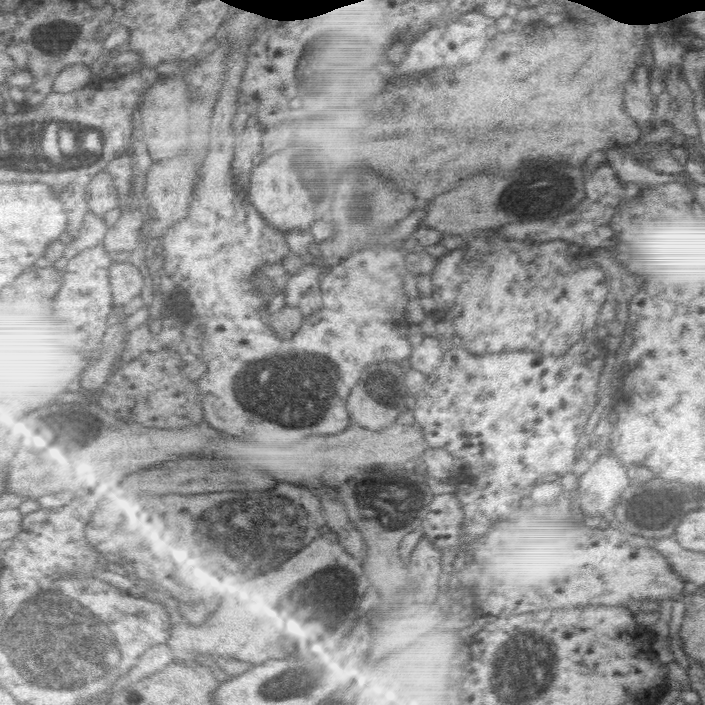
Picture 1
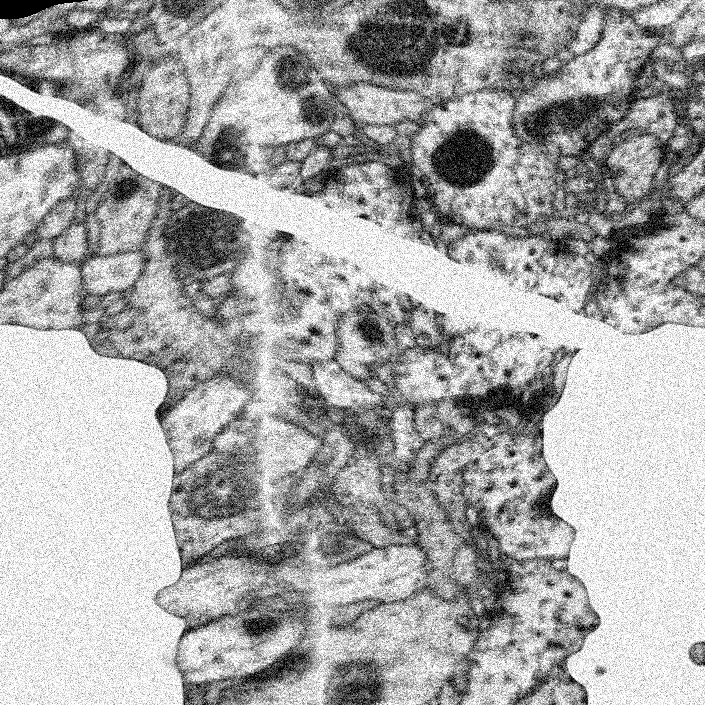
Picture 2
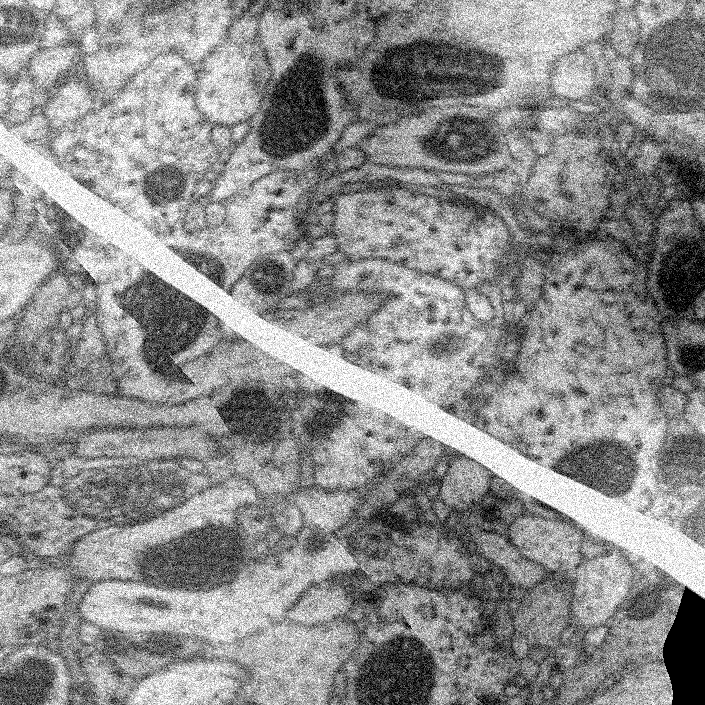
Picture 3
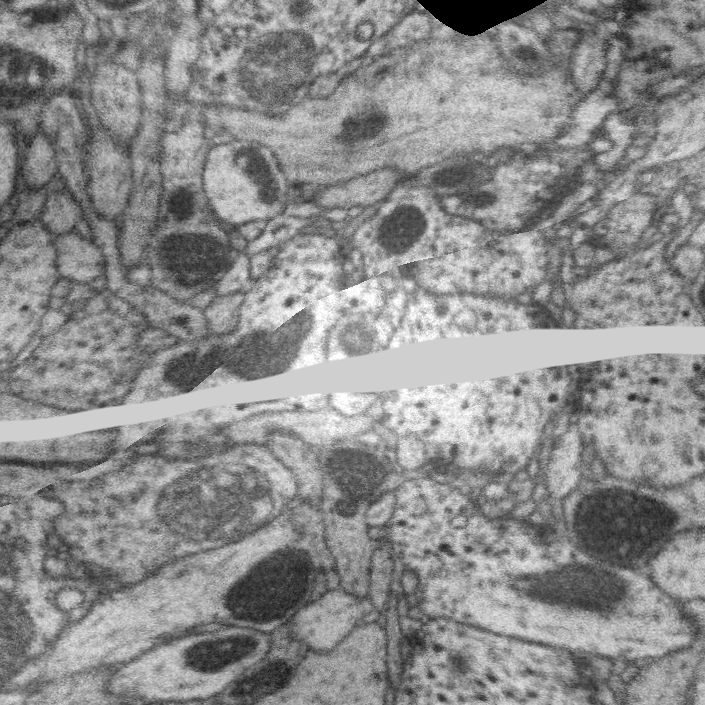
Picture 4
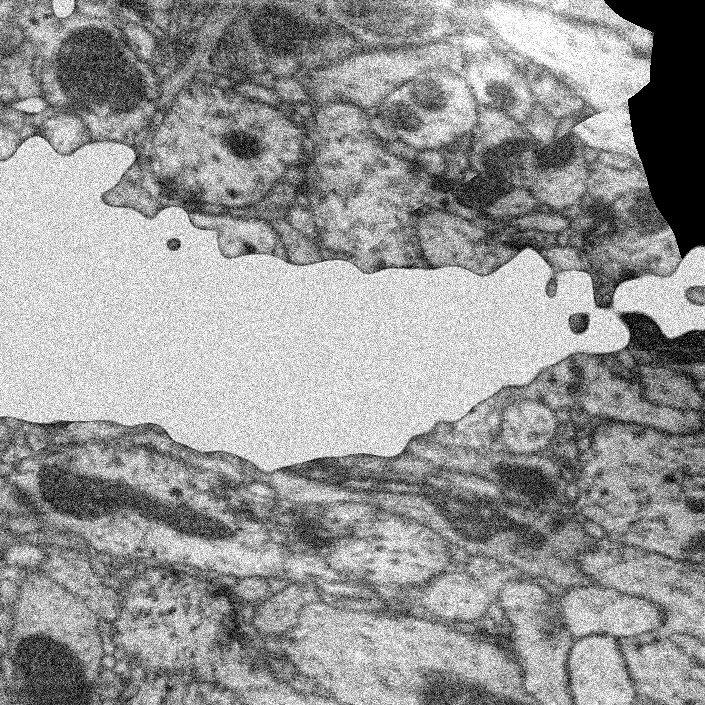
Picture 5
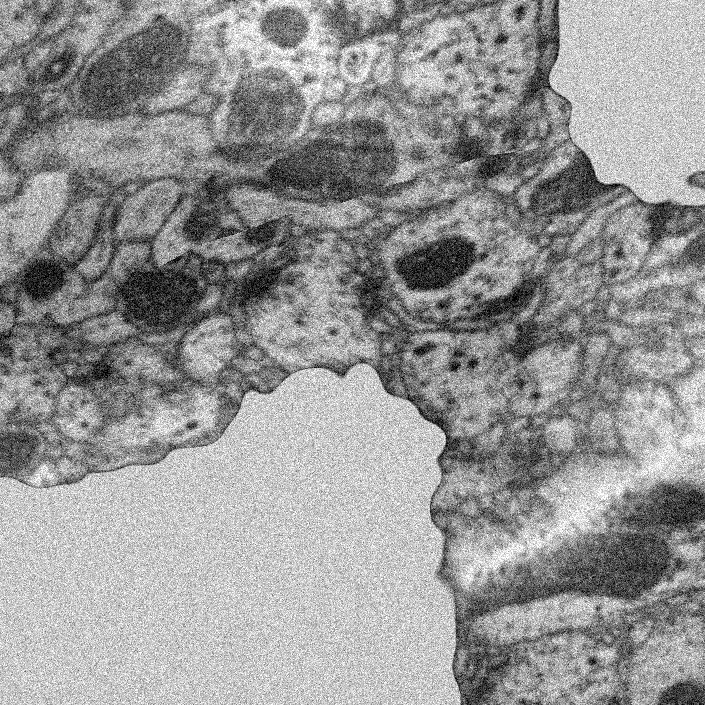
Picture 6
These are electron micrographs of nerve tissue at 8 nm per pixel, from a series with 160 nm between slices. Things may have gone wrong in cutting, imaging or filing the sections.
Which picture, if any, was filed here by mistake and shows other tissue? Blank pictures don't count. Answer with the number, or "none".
none

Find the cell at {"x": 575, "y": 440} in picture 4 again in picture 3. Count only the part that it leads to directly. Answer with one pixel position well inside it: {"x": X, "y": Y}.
{"x": 465, "y": 484}

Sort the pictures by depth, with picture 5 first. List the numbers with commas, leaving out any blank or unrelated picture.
5, 6, 2, 4, 1, 3

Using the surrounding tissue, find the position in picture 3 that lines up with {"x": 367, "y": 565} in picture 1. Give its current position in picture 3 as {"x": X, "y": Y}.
{"x": 254, "y": 531}

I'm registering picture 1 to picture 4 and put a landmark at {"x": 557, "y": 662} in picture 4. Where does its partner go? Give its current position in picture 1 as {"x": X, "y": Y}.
{"x": 610, "y": 634}

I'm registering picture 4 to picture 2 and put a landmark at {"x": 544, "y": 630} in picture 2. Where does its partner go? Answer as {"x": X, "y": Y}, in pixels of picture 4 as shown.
{"x": 448, "y": 703}

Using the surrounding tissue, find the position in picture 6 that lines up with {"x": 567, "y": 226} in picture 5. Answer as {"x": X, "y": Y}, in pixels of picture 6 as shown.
{"x": 72, "y": 362}

